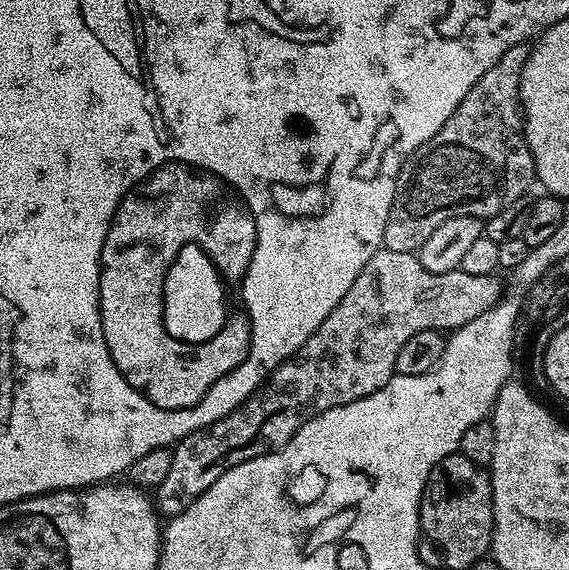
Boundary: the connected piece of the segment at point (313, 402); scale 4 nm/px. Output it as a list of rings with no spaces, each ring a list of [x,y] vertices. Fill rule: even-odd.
[[[387,249],[376,251],[374,257],[370,257],[370,261],[366,261],[366,269],[362,269],[362,273],[358,273],[358,281],[354,281],[354,285],[350,285],[346,297],[342,297],[342,301],[338,301],[338,305],[332,310],[330,317],[326,317],[326,321],[322,321],[322,325],[318,325],[318,329],[314,329],[314,333],[310,338],[285,363],[278,365],[272,370],[272,374],[268,376],[266,382],[241,407],[234,409],[226,417],[214,421],[210,426],[204,427],[201,431],[190,433],[171,448],[172,460],[170,461],[170,473],[166,473],[166,481],[162,481],[162,485],[155,488],[154,491],[154,503],[158,508],[159,514],[164,517],[175,517],[182,514],[185,507],[193,499],[197,499],[203,491],[210,489],[210,485],[214,485],[214,481],[218,481],[218,477],[222,477],[222,473],[226,473],[226,469],[230,469],[234,465],[242,465],[242,461],[250,461],[254,457],[264,455],[268,451],[279,449],[282,445],[286,445],[290,441],[290,437],[294,437],[294,433],[298,433],[298,429],[302,425],[306,425],[306,421],[310,421],[318,413],[326,413],[326,409],[341,407],[350,401],[358,401],[362,397],[366,397],[370,393],[382,389],[391,381],[393,375],[396,374],[398,353],[407,339],[414,337],[414,333],[422,333],[422,329],[448,333],[455,328],[466,325],[470,321],[474,321],[474,317],[482,317],[482,313],[486,313],[502,298],[502,290],[500,291],[498,280],[499,278],[496,275],[475,275],[474,273],[466,273],[461,270],[454,270],[450,273],[430,273],[430,269],[422,269],[422,261],[419,254],[398,253],[397,251]]]

